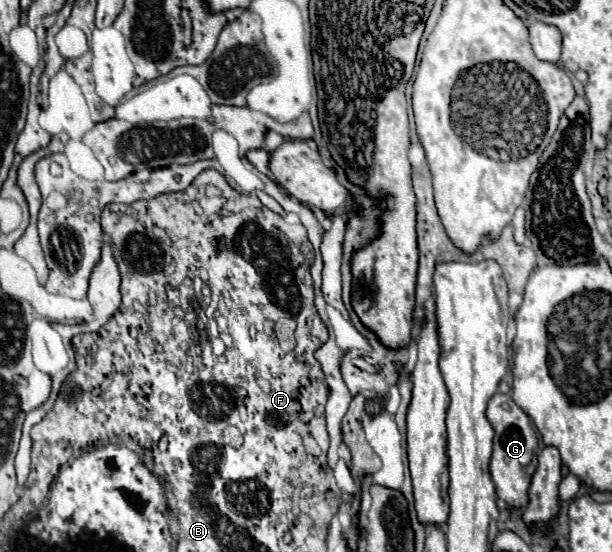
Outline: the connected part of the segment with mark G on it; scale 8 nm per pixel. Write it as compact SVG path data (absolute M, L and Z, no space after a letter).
M496 393L486 407L486 417L494 427L494 453L490 459L490 477L496 487L496 495L512 507L526 507L528 485L538 465L538 439L530 417L512 401L510 395Z

